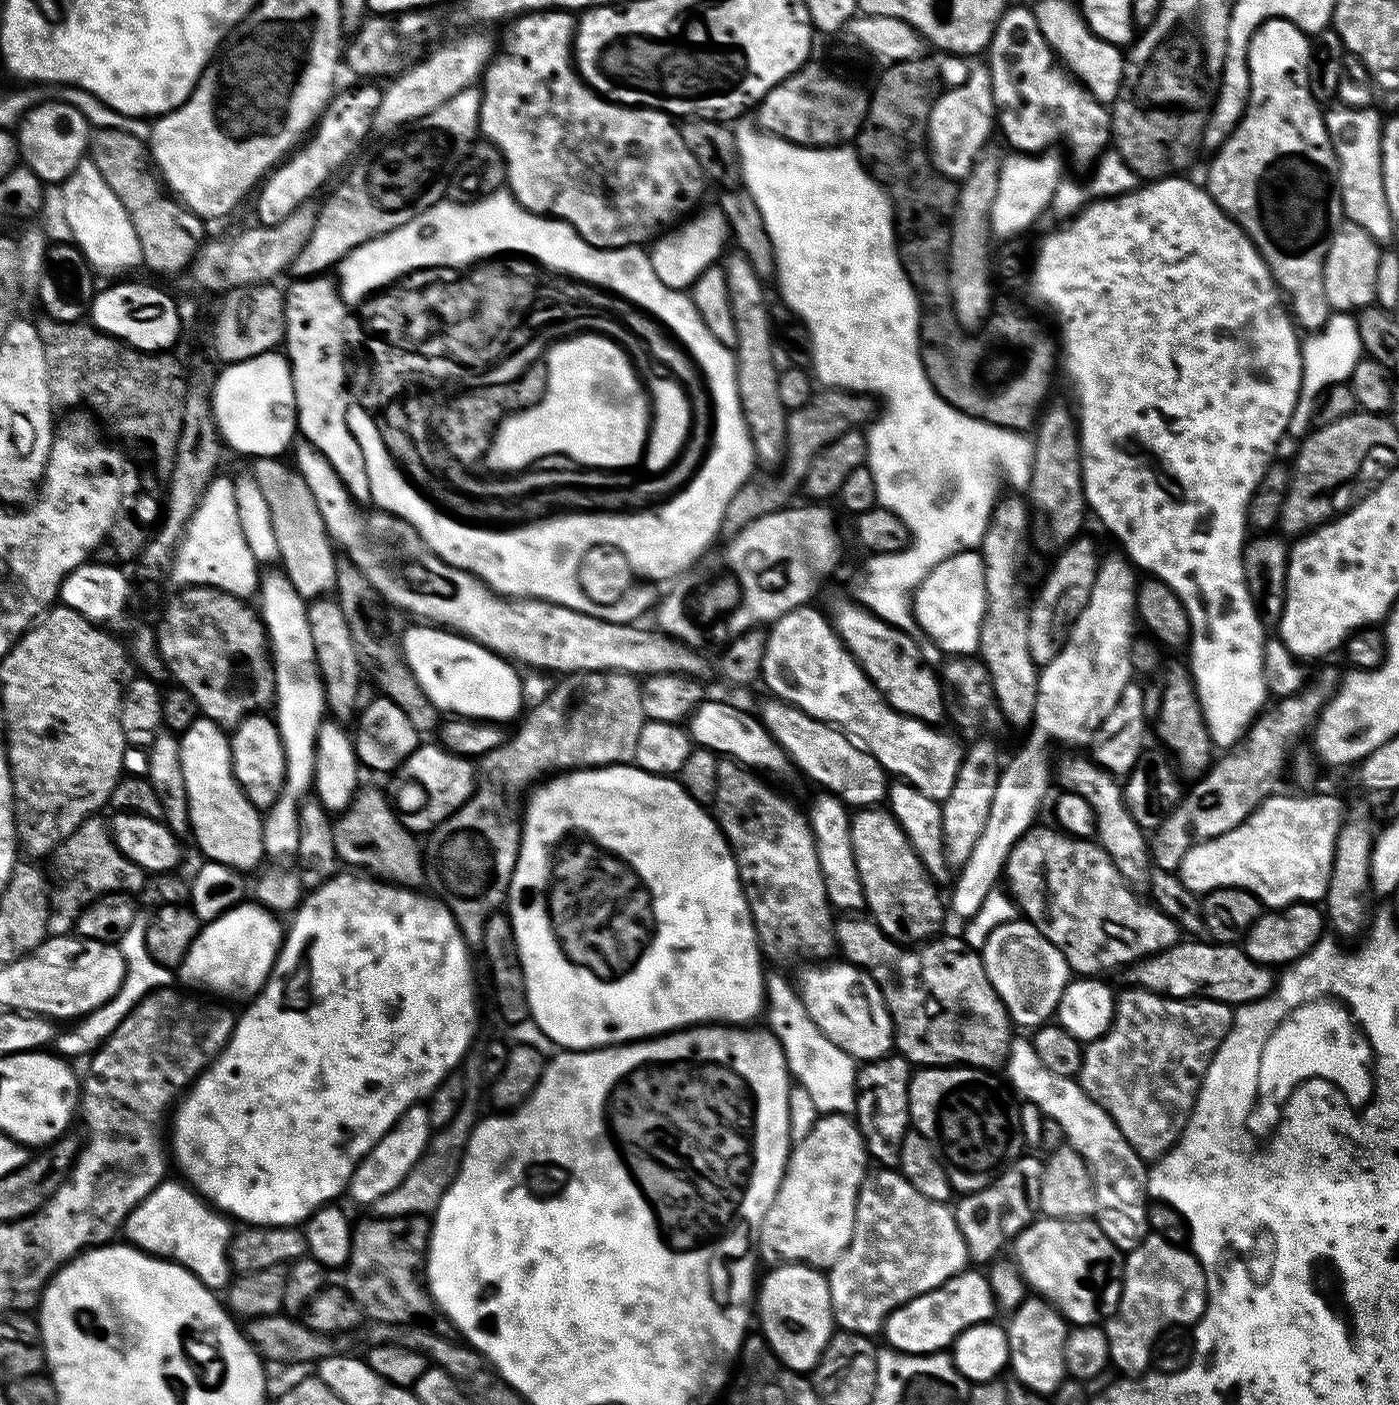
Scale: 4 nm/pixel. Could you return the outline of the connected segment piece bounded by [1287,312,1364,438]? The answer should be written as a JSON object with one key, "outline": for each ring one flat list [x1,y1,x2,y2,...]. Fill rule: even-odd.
{"outline":[[1333,313,1329,315,1327,323,1319,332,1313,333,1301,345,1303,358,1303,374,1300,381,1300,396,1296,401,1296,408,1292,412,1291,422,1287,433,1296,438,1303,437,1313,421,1312,410,1321,391,1331,384,1345,383,1352,375,1353,368,1363,357,1364,351,1359,338,1358,320,1355,315,1347,313]]}

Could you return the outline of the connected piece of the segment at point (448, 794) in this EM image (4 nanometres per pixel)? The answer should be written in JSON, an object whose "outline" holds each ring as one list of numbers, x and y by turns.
{"outline":[[421,743,395,773,397,776,394,808,400,817,400,823,413,834,431,833,447,816,459,810,474,792,471,764,473,761,463,755,453,755,433,744]]}

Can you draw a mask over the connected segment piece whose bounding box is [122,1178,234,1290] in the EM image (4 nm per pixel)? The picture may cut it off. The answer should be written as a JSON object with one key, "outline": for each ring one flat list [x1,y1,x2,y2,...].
{"outline":[[165,1179,124,1219,123,1239,149,1256,181,1264,210,1289,227,1289,230,1283,228,1244,234,1235,234,1228,228,1225,229,1217,187,1183,176,1180]]}

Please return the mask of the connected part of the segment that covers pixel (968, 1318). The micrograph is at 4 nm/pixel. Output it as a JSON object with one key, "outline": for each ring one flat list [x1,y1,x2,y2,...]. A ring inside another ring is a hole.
{"outline":[[965,1270,946,1281,942,1287,906,1302,901,1308,895,1308,882,1329,882,1336,888,1339,887,1347,910,1356,936,1354,955,1344,956,1338,967,1328,991,1321,998,1307,989,1277,972,1271]]}

